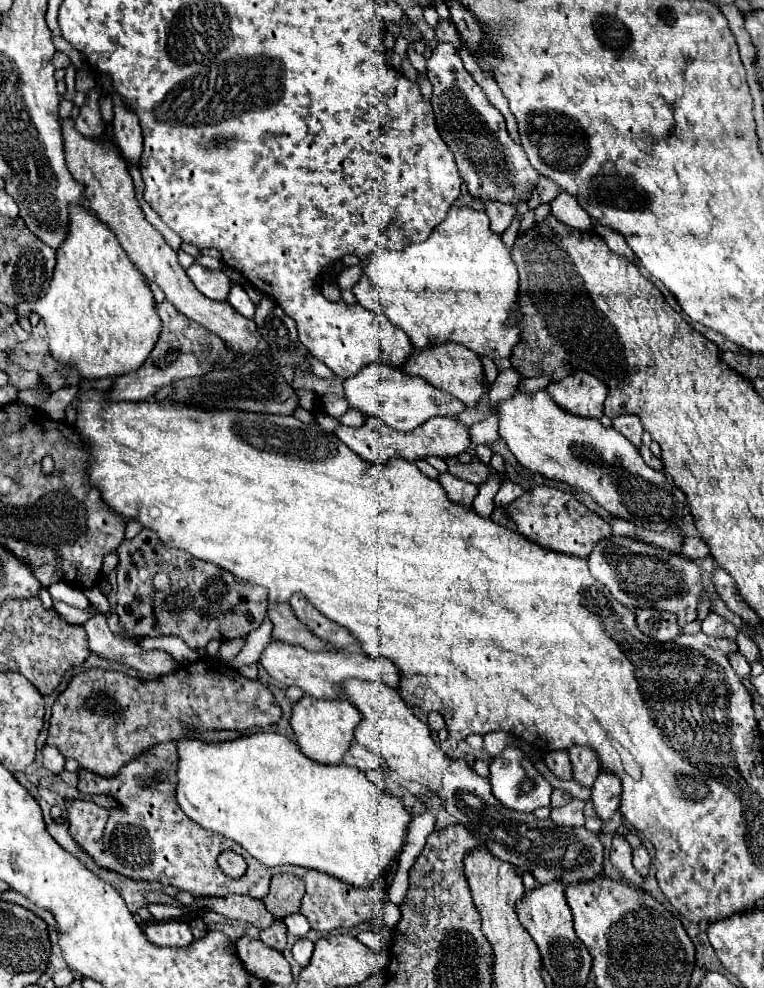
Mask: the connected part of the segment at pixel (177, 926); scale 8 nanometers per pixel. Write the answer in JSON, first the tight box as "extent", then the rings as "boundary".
{"extent":[142,920,194,948],"boundary":[[[180,920],[150,922],[150,924],[144,924],[142,930],[144,930],[146,938],[156,946],[180,948],[180,946],[188,946],[194,940],[188,924],[180,922]]]}

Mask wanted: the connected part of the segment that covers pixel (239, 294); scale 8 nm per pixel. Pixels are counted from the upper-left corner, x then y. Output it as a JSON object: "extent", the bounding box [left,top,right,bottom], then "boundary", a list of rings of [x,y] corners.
{"extent":[228,284,256,318],"boundary":[[[238,284],[232,286],[232,290],[230,290],[230,294],[228,294],[228,302],[230,302],[232,308],[234,308],[236,312],[240,312],[242,316],[246,316],[246,318],[252,318],[252,316],[254,316],[256,306],[252,304],[250,296],[244,292],[242,286],[238,286]]]}

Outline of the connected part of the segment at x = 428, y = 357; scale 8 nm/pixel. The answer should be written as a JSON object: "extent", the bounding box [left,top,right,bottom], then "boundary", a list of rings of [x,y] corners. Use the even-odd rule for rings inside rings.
{"extent":[402,342,484,406],"boundary":[[[442,342],[442,344],[428,346],[424,350],[414,350],[410,354],[410,358],[404,362],[402,370],[406,374],[424,378],[426,382],[430,382],[436,388],[450,392],[452,396],[462,400],[466,406],[474,406],[480,400],[480,396],[484,394],[484,386],[482,386],[484,368],[480,364],[480,358],[472,350],[468,350],[466,346],[460,346],[456,342]]]}

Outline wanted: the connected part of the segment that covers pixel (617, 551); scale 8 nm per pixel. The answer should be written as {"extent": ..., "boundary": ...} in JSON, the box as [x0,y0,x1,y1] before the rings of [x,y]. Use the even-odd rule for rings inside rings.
{"extent":[588,536,702,628],"boundary":[[[610,536],[604,542],[596,544],[596,550],[588,558],[588,568],[592,576],[608,586],[612,596],[628,608],[658,608],[674,612],[680,620],[680,628],[696,620],[696,604],[702,592],[700,568],[682,558],[674,556],[662,548],[654,548],[632,538]]]}

